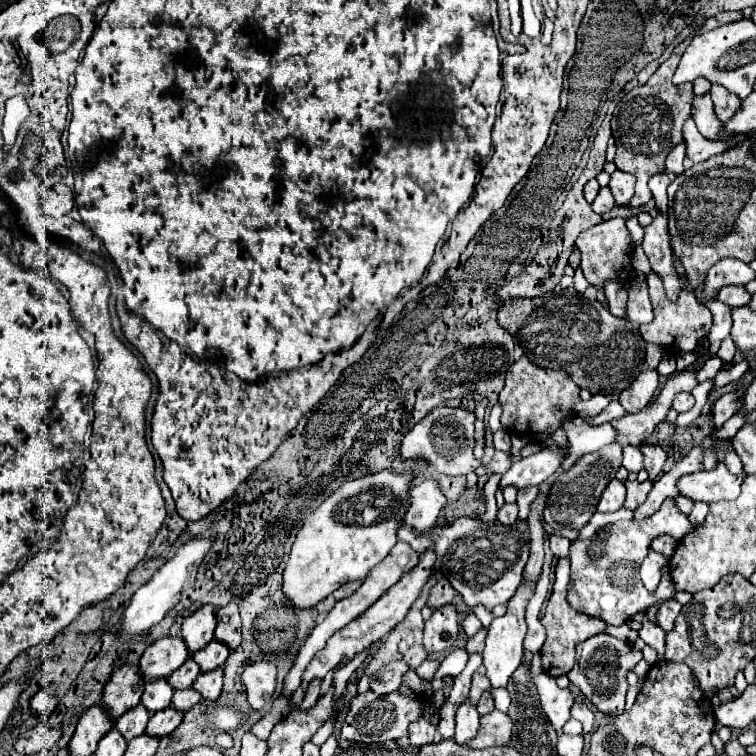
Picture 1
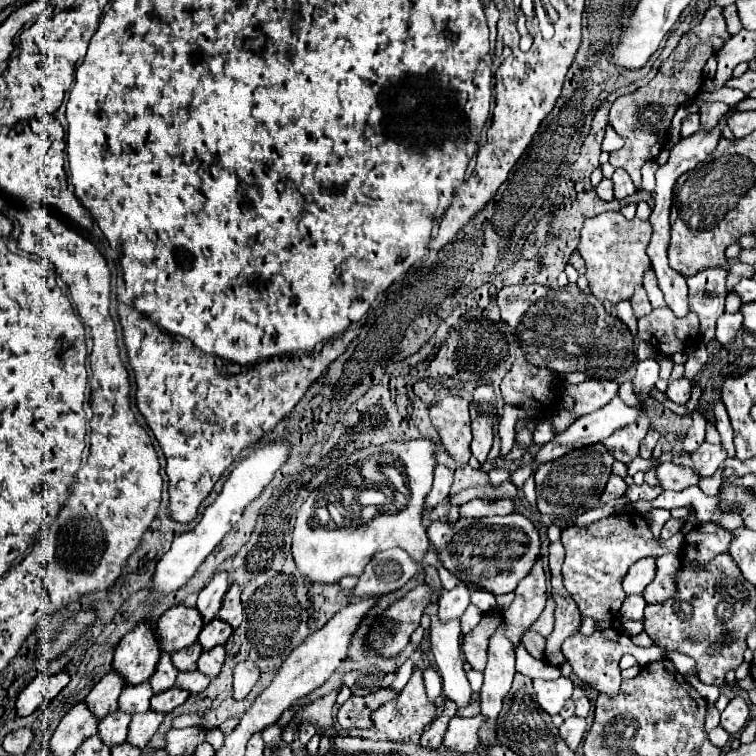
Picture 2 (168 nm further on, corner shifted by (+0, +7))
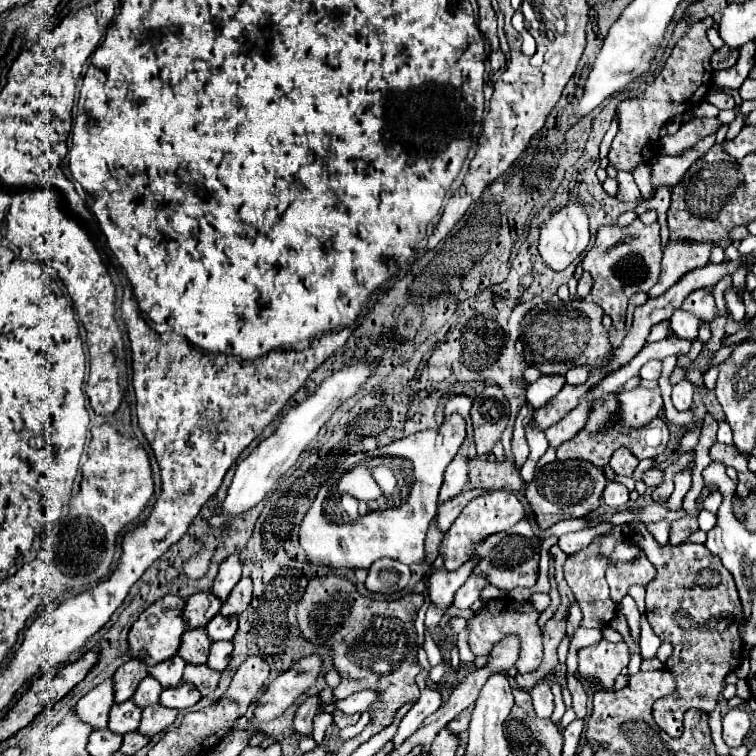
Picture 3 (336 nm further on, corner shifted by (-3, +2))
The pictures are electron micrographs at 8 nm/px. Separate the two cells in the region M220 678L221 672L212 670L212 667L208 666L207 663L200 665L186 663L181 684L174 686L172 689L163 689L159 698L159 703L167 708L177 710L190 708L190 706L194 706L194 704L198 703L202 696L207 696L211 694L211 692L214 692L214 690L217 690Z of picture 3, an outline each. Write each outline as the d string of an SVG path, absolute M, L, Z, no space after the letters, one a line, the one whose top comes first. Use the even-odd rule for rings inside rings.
M207 663L187 664L183 673L182 681L192 683L203 696L207 696L217 690L221 678L221 672L212 670Z
M181 681L180 685L174 686L172 689L163 689L159 703L167 708L183 710L194 706L202 696L203 694L192 683Z

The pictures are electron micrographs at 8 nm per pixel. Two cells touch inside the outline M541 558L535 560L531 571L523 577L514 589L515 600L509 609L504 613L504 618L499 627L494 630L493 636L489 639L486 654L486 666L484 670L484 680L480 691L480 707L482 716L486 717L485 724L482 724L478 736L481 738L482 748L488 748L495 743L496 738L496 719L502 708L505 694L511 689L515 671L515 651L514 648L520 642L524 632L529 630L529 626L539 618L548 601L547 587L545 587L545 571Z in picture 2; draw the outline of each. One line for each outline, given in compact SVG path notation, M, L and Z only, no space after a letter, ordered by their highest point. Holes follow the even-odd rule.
M541 558L535 560L531 571L514 589L515 600L504 613L506 637L516 646L524 632L539 618L548 601L545 571Z
M503 618L499 627L494 630L493 636L489 639L486 654L486 666L484 670L484 680L480 691L480 707L482 716L486 717L485 724L482 724L478 736L481 738L482 748L488 748L490 744L495 743L496 738L496 719L502 708L505 694L511 689L515 671L515 646L512 641L506 637L506 620Z

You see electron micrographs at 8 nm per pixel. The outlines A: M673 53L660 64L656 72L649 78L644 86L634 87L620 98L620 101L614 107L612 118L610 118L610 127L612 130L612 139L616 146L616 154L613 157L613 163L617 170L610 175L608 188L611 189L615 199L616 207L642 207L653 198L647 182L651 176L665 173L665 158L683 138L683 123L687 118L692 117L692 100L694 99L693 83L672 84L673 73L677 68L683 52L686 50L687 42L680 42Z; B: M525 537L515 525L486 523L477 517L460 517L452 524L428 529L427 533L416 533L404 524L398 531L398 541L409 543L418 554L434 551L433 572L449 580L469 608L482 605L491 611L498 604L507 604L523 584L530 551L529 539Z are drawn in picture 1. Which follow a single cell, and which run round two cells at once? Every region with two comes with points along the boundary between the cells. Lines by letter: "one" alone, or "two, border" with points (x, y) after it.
A: two, border (617, 170), (625, 171), (635, 178), (633, 194), (628, 204)
B: one

